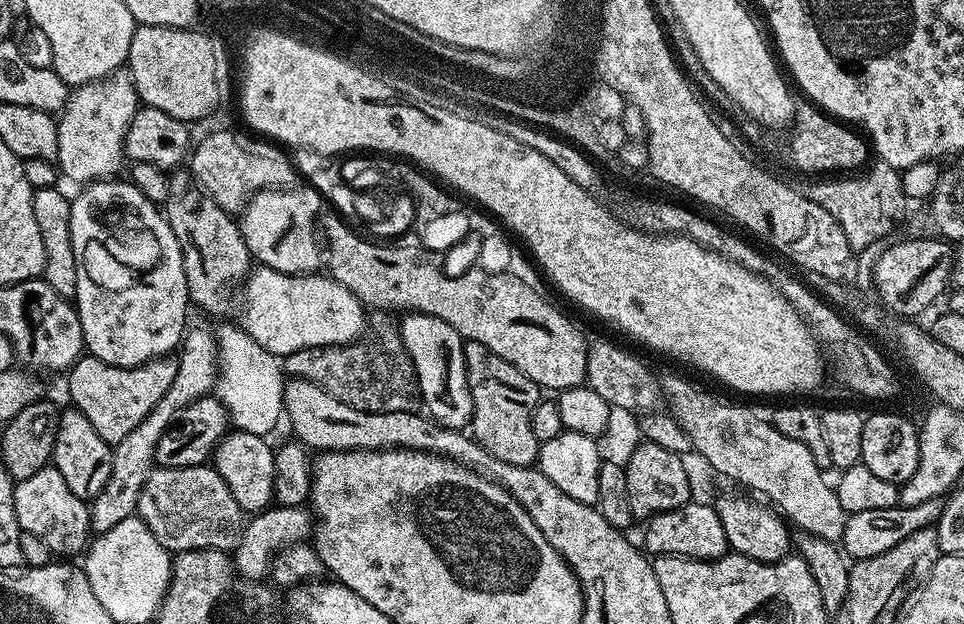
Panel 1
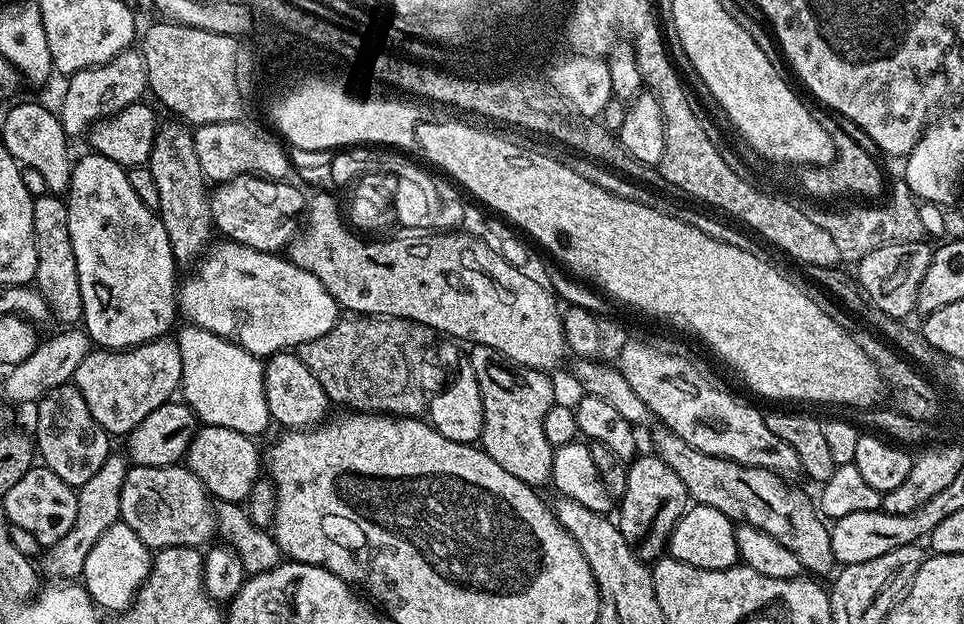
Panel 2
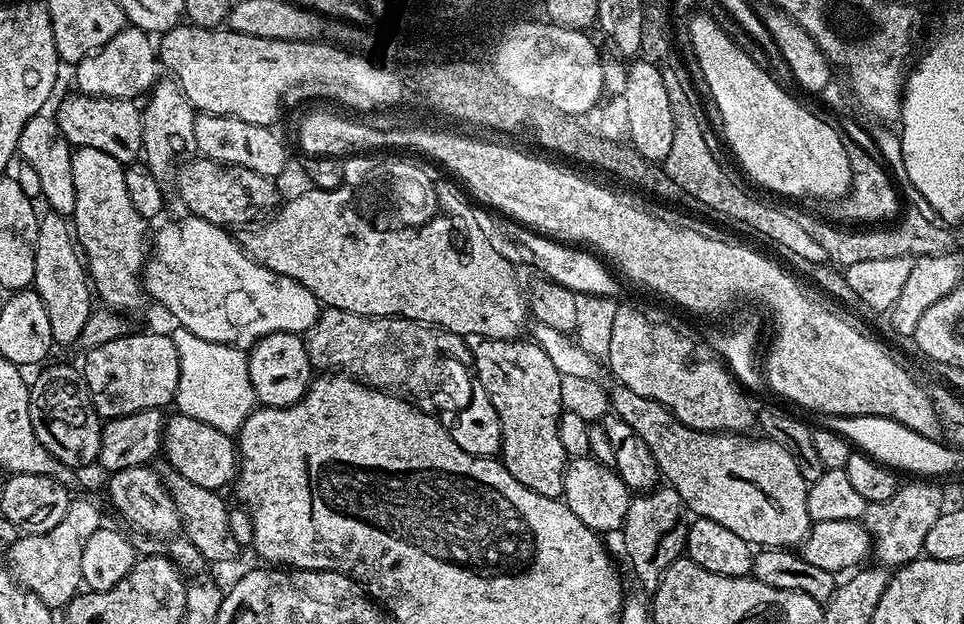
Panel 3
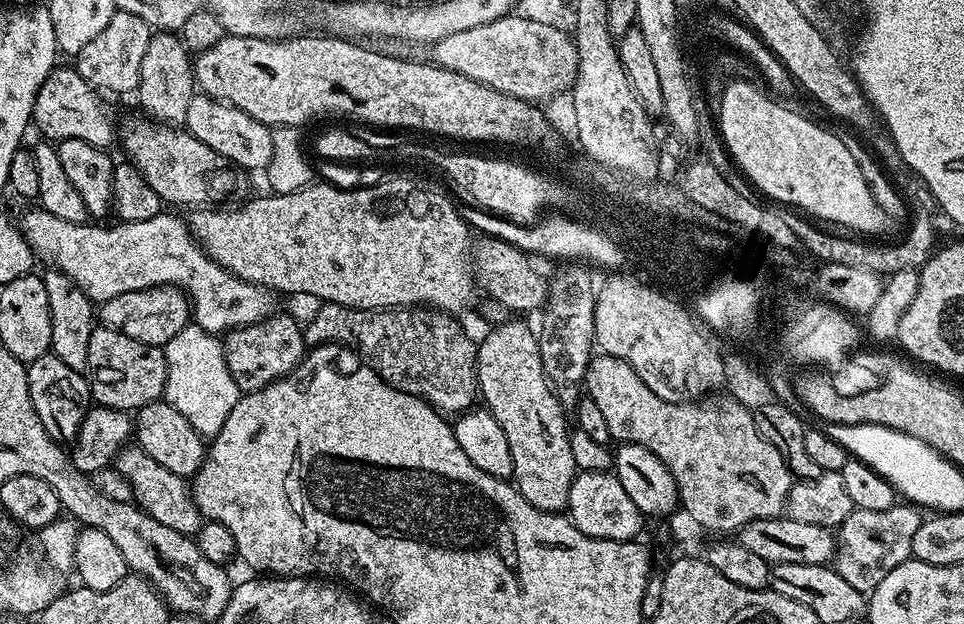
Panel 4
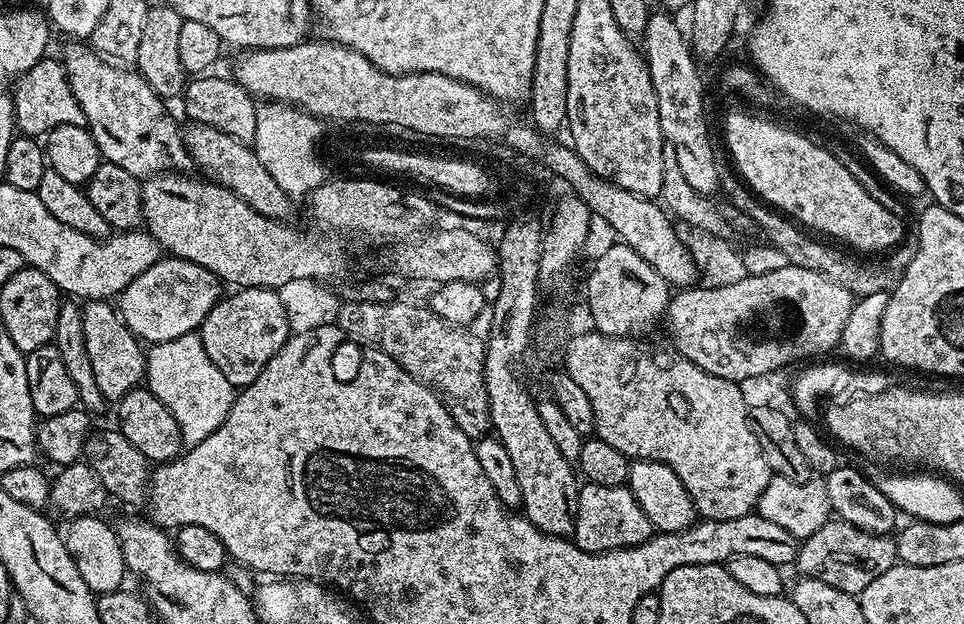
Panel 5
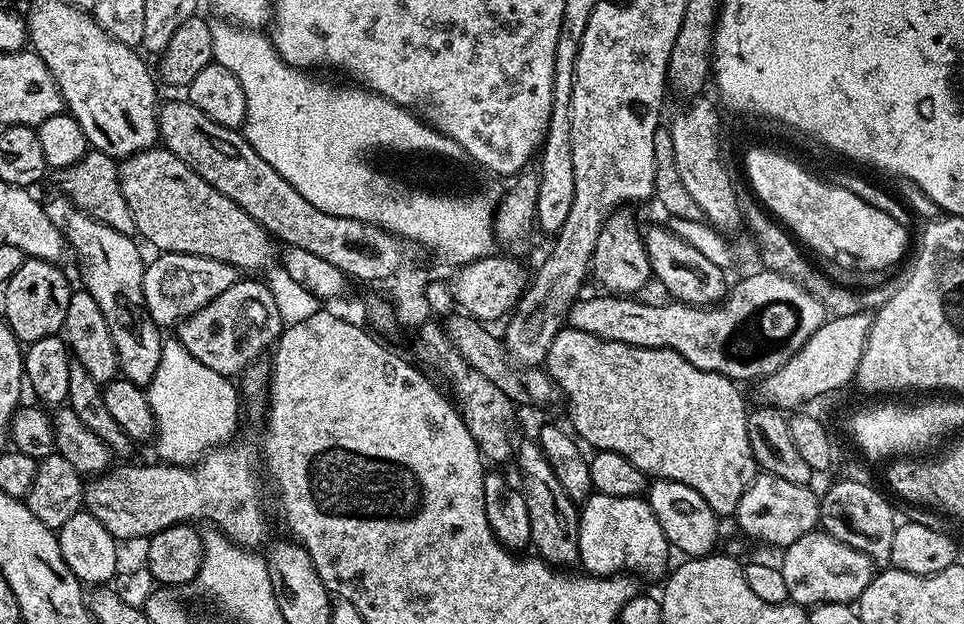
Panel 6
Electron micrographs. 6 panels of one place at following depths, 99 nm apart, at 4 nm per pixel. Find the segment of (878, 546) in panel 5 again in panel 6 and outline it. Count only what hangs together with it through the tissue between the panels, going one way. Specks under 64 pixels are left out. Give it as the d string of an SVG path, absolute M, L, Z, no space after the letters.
M813 530L802 534L798 542L783 549L778 566L791 603L801 606L814 604L852 604L859 601L862 590L874 575L874 562L866 554L838 542L829 532Z

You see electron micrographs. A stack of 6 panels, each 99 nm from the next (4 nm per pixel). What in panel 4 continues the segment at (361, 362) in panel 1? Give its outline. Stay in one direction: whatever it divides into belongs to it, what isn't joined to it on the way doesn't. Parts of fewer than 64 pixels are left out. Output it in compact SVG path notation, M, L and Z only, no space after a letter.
M321 303L314 318L303 325L304 342L308 346L333 342L355 346L368 355L367 363L390 386L406 394L421 396L441 413L463 414L478 400L478 344L456 320L459 319L455 315L423 306L369 310Z

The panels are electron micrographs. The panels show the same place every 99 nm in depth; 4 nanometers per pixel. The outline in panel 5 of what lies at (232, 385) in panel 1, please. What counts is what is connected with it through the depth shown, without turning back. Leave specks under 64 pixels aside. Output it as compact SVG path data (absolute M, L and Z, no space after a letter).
M196 332L158 342L147 349L146 387L170 410L181 431L183 443L188 446L202 442L202 438L210 438L210 434L226 422L237 394L237 389L226 382L226 374L210 362L206 346L202 346L202 338Z

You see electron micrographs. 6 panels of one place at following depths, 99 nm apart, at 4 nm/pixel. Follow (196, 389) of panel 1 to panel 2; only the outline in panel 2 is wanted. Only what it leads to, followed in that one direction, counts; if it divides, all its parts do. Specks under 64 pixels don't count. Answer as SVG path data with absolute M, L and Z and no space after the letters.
M116 450L109 451L106 462L102 462L102 470L98 470L98 474L90 478L90 482L86 482L79 488L76 494L78 518L74 518L74 526L70 534L66 534L62 542L54 542L43 553L43 575L45 572L53 581L72 582L83 577L86 554L90 554L90 550L94 550L94 542L98 542L98 538L102 538L102 534L106 534L106 530L110 530L110 526L114 526L120 520L122 482L126 482L126 474L130 467L129 461L121 453L120 456Z

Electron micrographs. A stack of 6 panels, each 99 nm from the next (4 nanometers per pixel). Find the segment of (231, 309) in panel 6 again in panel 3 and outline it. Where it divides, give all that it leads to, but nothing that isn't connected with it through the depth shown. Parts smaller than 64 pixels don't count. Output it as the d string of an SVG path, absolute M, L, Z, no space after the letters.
M275 332L266 334L261 340L257 340L247 353L248 369L250 370L250 386L254 386L254 394L257 401L266 408L288 408L296 404L308 393L308 389L314 379L314 369L310 358L306 354L303 335L299 332Z

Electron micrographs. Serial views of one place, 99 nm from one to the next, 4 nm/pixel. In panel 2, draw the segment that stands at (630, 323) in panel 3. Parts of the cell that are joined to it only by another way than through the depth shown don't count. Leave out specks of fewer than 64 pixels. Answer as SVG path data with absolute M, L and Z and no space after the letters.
M628 340L616 357L616 366L638 398L649 408L651 415L656 420L660 419L659 423L663 427L678 434L682 442L694 446L694 450L702 454L721 456L751 468L765 468L785 478L792 478L792 475L800 472L798 454L794 454L793 448L786 446L786 442L782 442L778 434L770 431L770 426L766 426L764 421L765 413L759 412L754 405L739 400L734 393L711 384L686 357L675 356L672 352L662 352L644 342Z

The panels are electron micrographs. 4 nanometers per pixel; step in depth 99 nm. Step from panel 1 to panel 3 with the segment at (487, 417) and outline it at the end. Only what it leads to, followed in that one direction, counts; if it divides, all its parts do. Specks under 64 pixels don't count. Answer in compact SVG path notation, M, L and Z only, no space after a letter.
M528 338L514 340L481 339L474 352L474 376L481 386L490 394L494 410L498 410L498 422L502 426L502 446L499 459L506 470L534 494L559 501L564 495L564 470L566 457L562 450L562 441L558 439L558 422L560 421L562 402L561 374L550 362L549 355Z

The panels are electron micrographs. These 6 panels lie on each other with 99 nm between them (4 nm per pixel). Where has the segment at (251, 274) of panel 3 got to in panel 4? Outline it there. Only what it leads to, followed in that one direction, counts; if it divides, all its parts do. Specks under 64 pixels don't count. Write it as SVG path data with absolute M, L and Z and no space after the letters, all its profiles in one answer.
M33 208L33 212L26 213L24 220L19 221L19 226L37 261L45 260L55 271L66 274L66 278L73 280L93 302L103 302L127 291L138 292L150 287L168 285L180 288L190 301L191 319L202 326L202 330L213 334L224 334L233 328L257 324L259 320L268 319L273 311L274 296L271 291L246 282L230 274L230 270L218 266L218 262L210 259L193 238L187 223L171 216L168 213L171 211L161 210L154 218L146 218L146 222L115 222L109 228L103 228L100 222L66 222L66 218L58 218L45 208Z

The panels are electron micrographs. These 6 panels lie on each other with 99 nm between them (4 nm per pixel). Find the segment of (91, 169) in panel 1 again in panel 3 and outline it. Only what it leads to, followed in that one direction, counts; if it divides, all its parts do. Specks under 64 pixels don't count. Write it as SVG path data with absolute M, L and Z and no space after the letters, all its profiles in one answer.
M125 26L106 46L91 52L75 65L76 84L86 96L109 96L119 100L143 97L158 79L158 48L153 37L135 26Z

